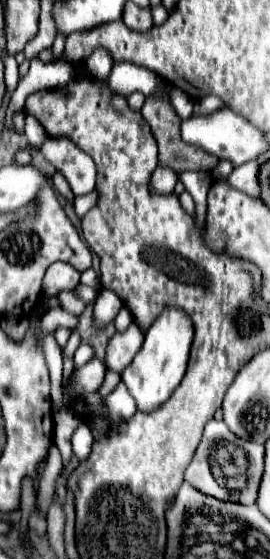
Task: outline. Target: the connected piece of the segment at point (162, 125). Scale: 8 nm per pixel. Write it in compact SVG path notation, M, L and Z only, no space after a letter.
M152 97L152 101L146 101L144 107L142 107L142 115L144 119L150 123L152 127L152 133L158 141L158 149L160 149L160 155L158 155L158 165L168 165L176 171L200 171L200 163L202 163L202 171L210 173L212 169L216 169L216 165L220 163L218 157L212 157L208 155L206 151L202 151L200 147L194 147L194 145L186 145L180 137L180 123L182 119L176 117L176 111L172 109L172 103L168 101L168 97Z

